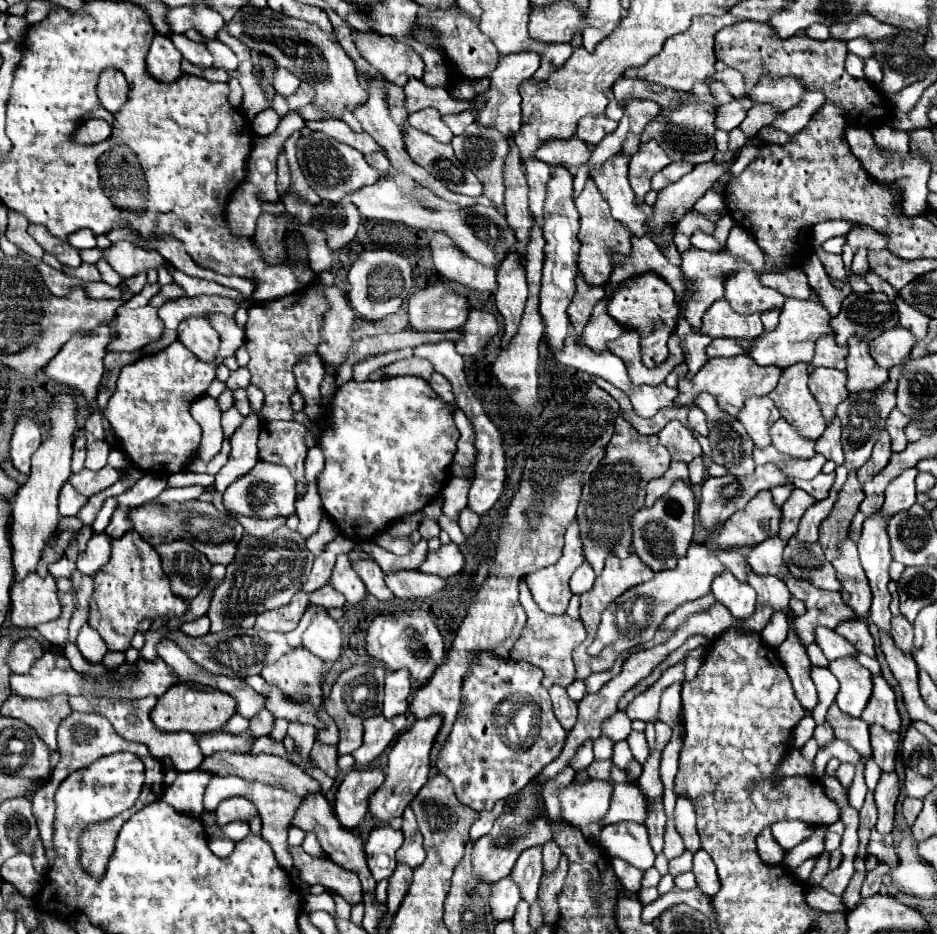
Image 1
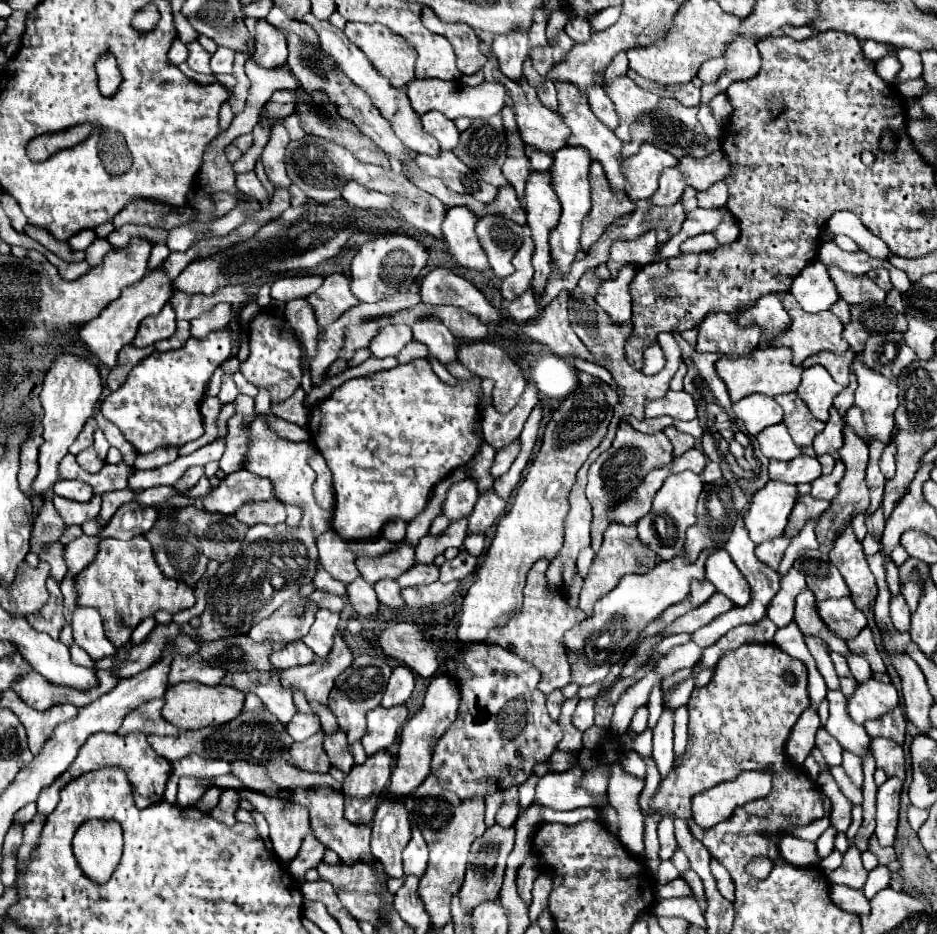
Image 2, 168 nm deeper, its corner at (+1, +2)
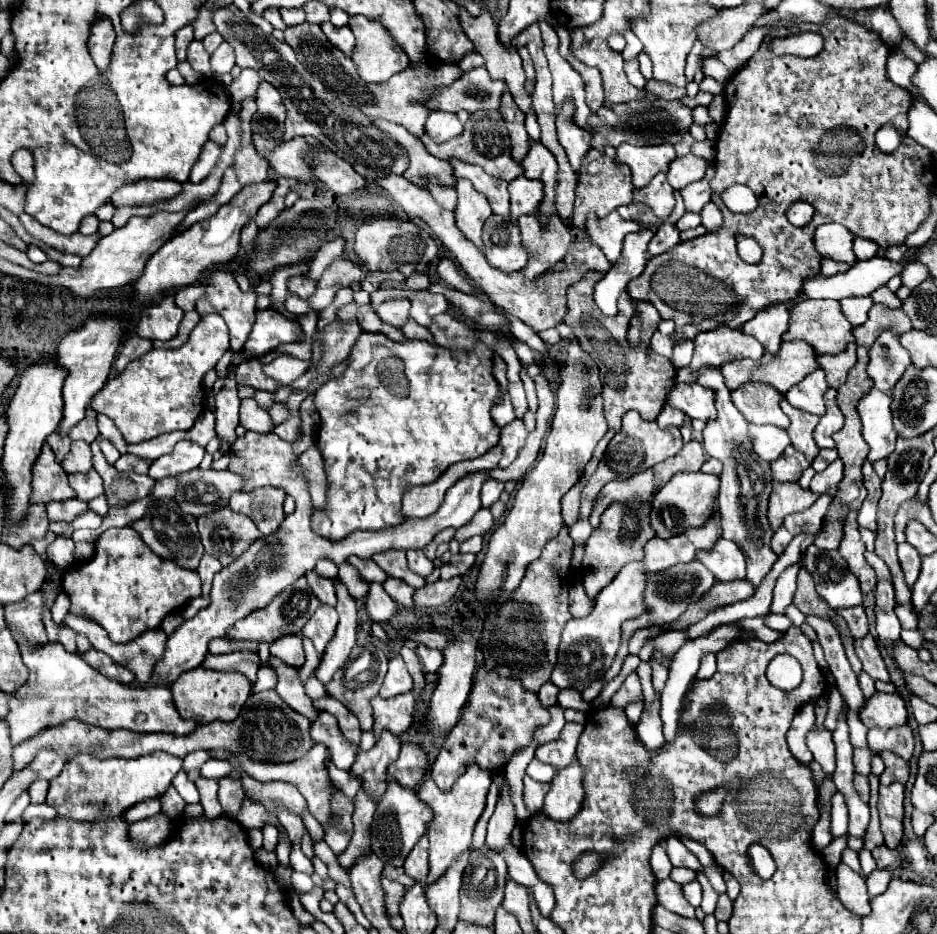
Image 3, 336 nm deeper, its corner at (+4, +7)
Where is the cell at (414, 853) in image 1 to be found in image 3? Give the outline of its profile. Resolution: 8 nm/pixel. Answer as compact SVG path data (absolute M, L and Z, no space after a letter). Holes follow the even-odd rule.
M423 836L415 848L411 850L411 854L405 860L405 874L409 874L411 878L415 878L417 882L425 884L425 876L427 876L427 836Z

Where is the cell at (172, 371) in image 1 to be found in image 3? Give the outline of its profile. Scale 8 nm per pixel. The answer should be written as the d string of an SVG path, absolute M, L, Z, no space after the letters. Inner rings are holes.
M217 314L203 316L189 340L175 350L149 350L123 374L111 378L91 400L91 408L109 416L127 444L139 444L173 430L189 430L205 408L203 376L215 368L229 348L227 324Z

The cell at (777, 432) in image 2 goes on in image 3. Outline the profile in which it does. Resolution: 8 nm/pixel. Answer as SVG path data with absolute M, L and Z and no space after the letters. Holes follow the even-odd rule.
M751 424L749 438L753 442L753 450L767 462L777 460L783 454L783 450L791 446L789 434L783 428L773 426L773 424L765 424L765 426Z

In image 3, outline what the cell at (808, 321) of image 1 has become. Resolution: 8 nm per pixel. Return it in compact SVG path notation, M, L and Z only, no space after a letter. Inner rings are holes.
M801 300L791 308L791 324L785 332L785 340L803 340L819 354L837 354L843 352L847 342L853 342L851 328L837 300Z

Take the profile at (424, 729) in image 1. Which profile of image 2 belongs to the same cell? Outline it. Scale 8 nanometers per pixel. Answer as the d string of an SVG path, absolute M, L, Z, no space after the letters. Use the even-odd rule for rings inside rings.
M452 675L434 677L430 687L428 687L422 709L404 725L402 739L400 739L400 753L396 757L396 767L394 767L392 777L390 777L392 797L410 795L428 777L434 745L444 735L444 731L452 725L452 721L456 719L458 705L460 705L460 687L456 685L456 679Z

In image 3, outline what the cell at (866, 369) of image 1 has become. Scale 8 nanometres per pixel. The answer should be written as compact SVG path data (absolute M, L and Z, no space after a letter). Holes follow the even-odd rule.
M871 388L857 404L861 422L863 422L863 438L869 444L869 460L887 458L895 450L897 432L891 418L891 396Z

